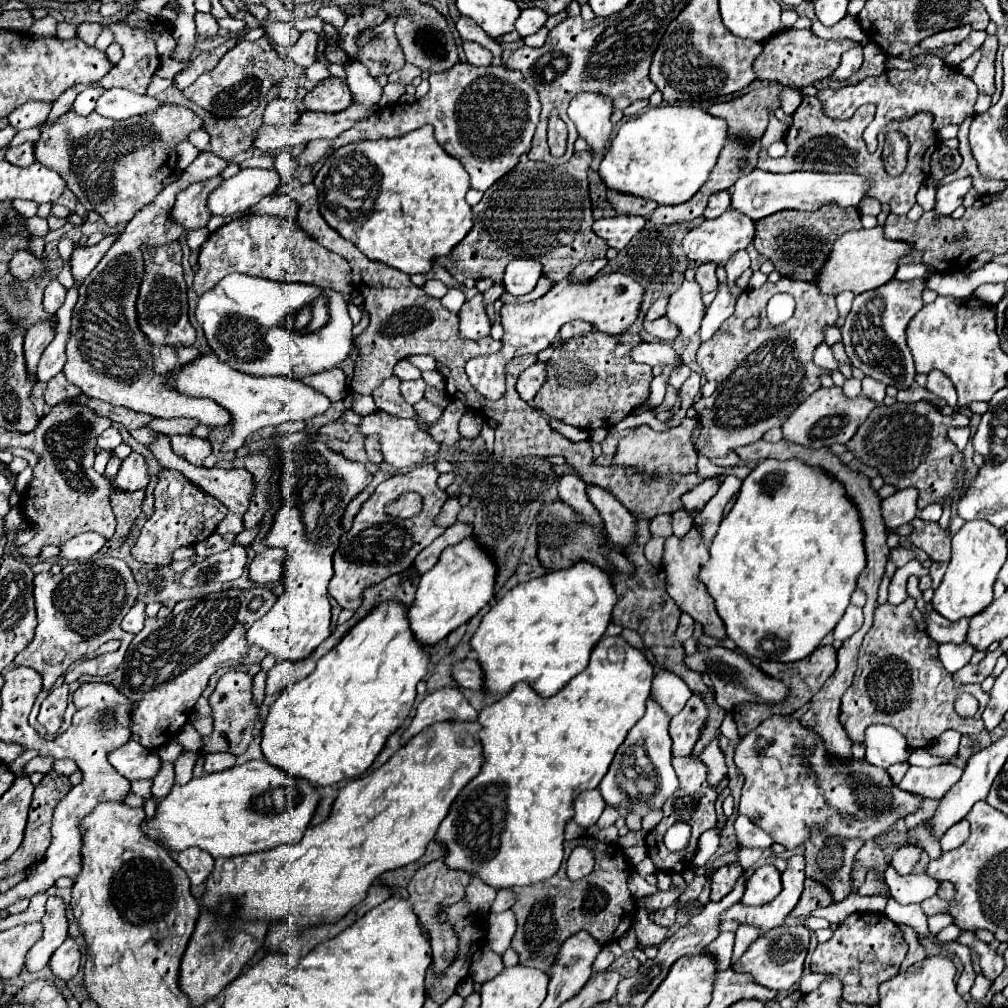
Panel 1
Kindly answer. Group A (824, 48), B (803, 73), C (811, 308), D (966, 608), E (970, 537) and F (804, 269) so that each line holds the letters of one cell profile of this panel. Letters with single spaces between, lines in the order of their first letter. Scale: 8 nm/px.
A B
C
D E
F

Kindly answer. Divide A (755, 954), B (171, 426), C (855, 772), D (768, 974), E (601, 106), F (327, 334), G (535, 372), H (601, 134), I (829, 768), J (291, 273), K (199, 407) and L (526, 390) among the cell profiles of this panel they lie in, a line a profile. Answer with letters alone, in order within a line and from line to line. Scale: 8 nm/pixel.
A D
B
C I
E H
F
G L
J
K

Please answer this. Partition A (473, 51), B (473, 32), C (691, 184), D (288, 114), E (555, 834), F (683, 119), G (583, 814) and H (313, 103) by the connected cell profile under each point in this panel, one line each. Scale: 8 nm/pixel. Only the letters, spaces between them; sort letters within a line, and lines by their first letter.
A
B
C F
D
E
G
H

